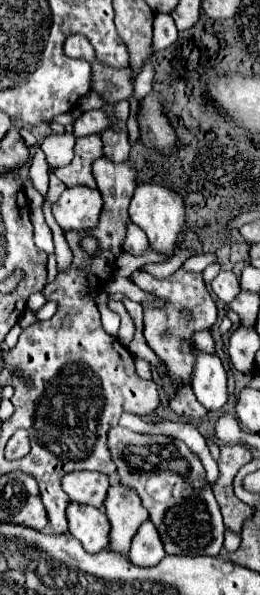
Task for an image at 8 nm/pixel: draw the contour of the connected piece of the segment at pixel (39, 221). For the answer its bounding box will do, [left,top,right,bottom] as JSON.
[31,207,53,255]

